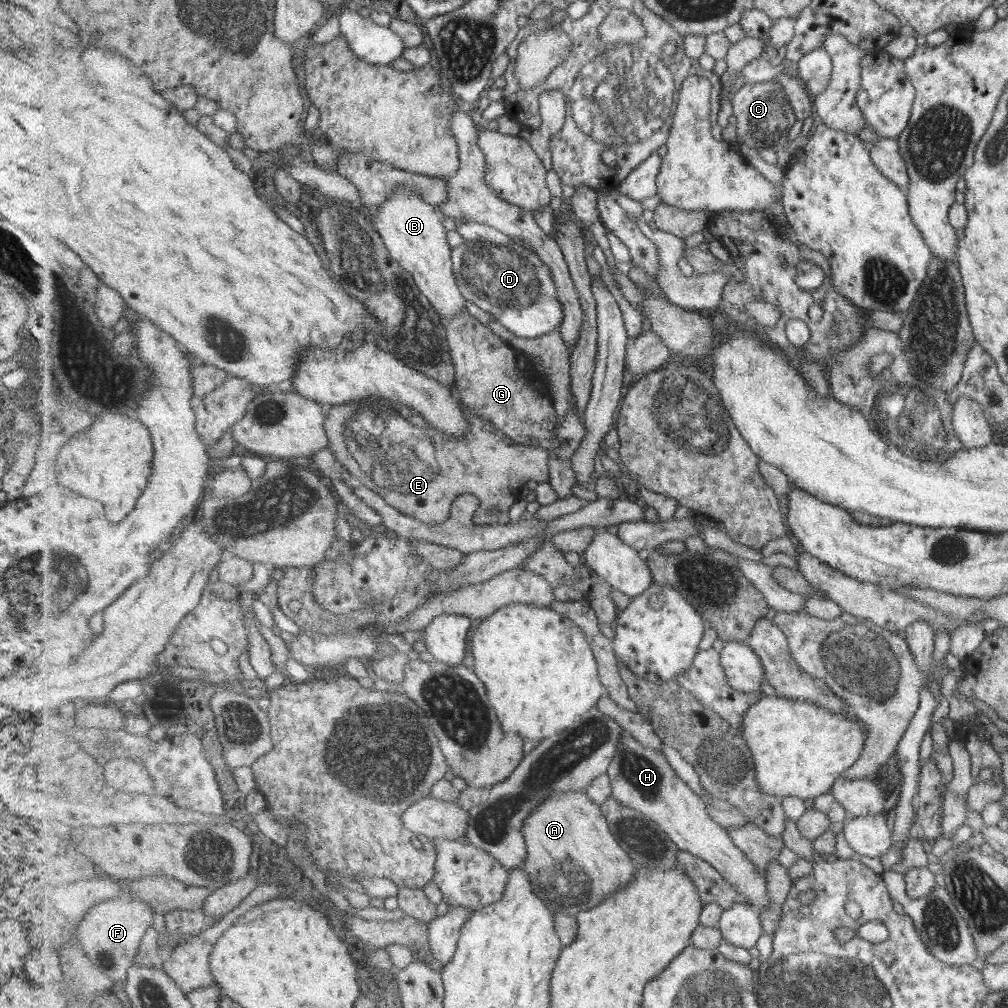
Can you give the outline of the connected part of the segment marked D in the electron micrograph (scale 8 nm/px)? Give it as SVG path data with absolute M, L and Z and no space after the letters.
M466 241L452 252L453 268L464 297L485 312L489 312L502 326L519 338L537 338L560 330L564 321L564 303L560 301L550 266L526 245L495 245L489 241Z

